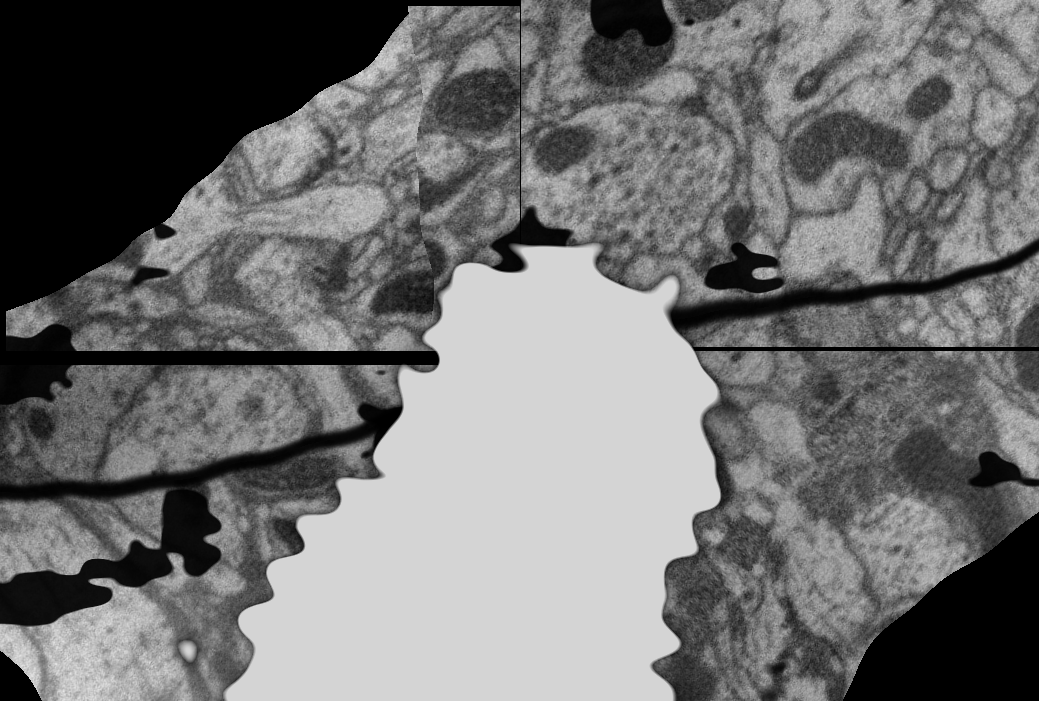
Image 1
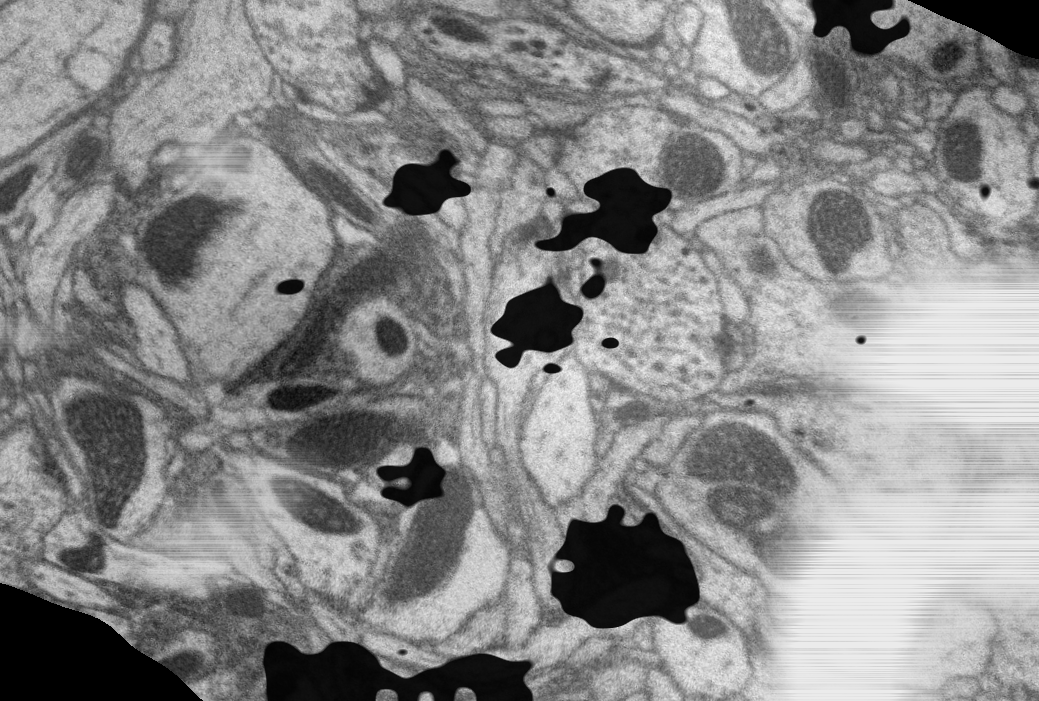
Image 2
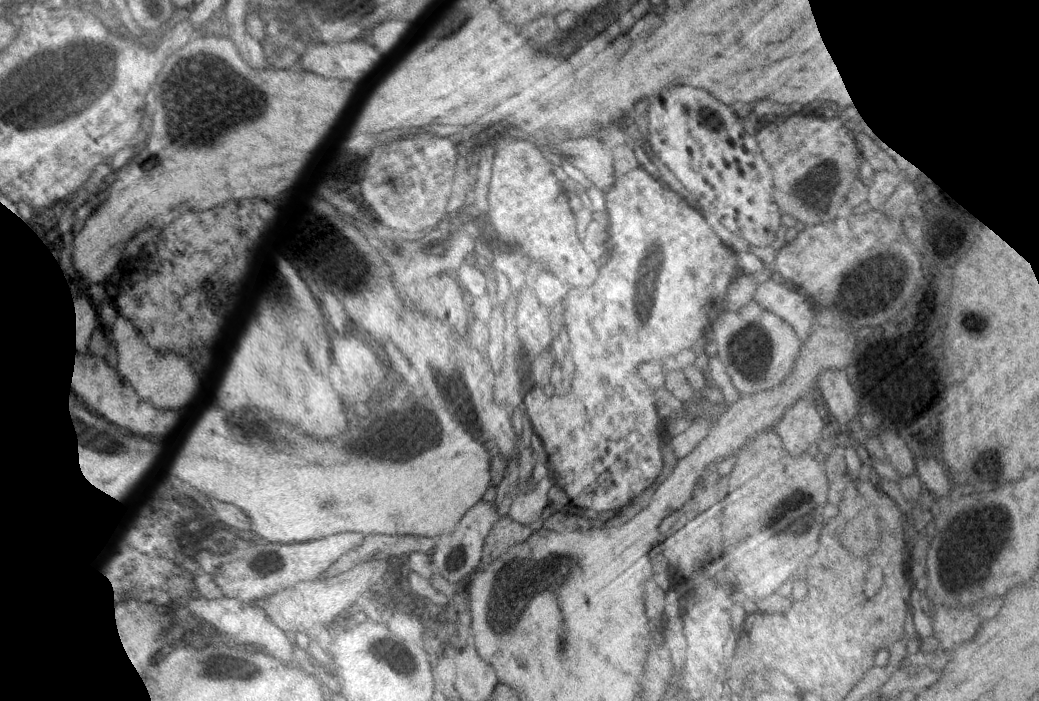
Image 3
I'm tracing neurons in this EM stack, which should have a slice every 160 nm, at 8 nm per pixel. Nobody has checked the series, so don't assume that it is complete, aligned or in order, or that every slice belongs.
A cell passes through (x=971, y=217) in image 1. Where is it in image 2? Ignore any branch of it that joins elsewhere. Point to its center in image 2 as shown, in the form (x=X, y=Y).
(x=709, y=654)

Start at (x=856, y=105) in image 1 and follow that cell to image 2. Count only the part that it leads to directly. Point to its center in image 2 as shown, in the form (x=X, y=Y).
(x=743, y=491)

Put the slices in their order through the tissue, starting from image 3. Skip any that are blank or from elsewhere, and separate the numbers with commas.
3, 2, 1

